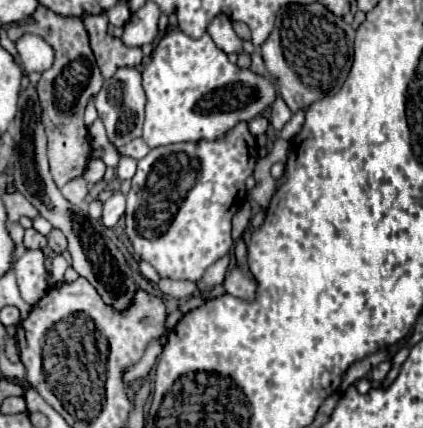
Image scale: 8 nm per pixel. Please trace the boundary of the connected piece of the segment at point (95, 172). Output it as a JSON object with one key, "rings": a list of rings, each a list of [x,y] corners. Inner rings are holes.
{"rings":[[[100,156],[96,158],[96,160],[92,160],[90,164],[88,164],[88,168],[86,168],[86,172],[82,174],[82,178],[88,182],[88,184],[98,184],[102,178],[104,178],[104,172],[106,172],[106,166],[104,166],[104,162],[100,160]]]}

